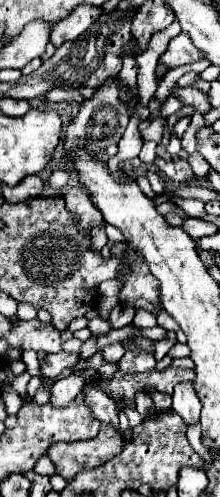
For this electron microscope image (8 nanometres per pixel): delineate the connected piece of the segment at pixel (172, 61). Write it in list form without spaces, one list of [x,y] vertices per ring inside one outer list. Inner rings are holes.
[[[181,32],[179,36],[175,36],[169,42],[169,48],[159,58],[159,62],[165,64],[167,68],[177,68],[177,66],[183,66],[183,64],[191,64],[195,60],[201,60],[201,58],[203,58],[203,52],[193,46],[191,38],[185,32]]]

